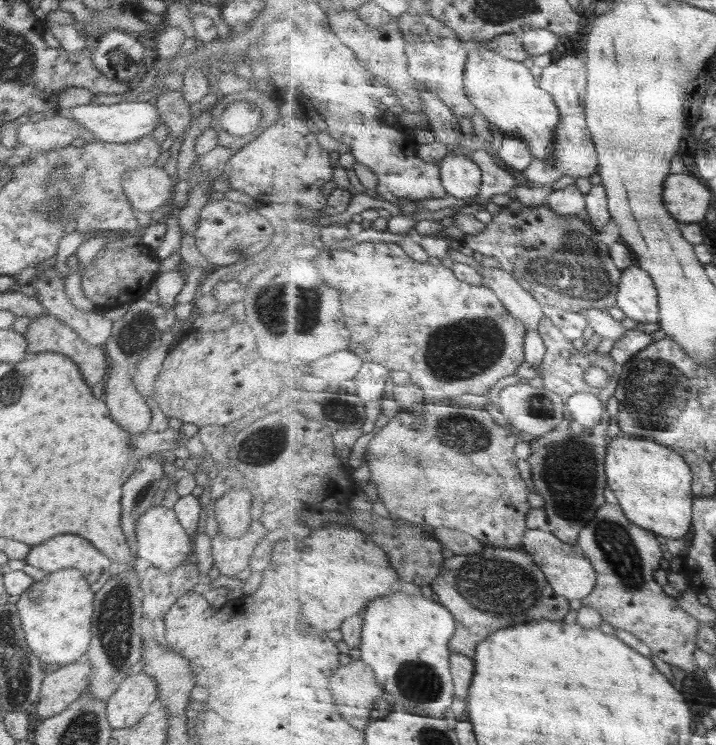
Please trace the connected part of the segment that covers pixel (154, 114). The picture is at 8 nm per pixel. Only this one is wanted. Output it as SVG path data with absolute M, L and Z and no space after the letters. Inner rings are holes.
M126 100L123 103L111 105L97 105L94 103L84 106L73 106L69 108L72 119L86 131L90 131L96 141L108 143L124 144L136 140L142 140L146 136L151 136L158 123L162 122L159 109L155 105L136 100Z

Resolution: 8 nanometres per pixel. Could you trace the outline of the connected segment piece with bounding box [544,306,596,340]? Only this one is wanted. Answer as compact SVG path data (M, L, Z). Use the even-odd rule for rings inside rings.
M544 306L546 316L552 318L554 324L559 326L570 340L578 340L596 333L596 328L590 324L590 318L588 314L584 314L584 310L590 310L590 308L582 308L578 314L578 312L556 308L556 306Z

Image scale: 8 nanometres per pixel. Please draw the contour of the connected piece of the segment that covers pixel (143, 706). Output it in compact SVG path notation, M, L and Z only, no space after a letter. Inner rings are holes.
M140 671L126 677L105 702L107 721L113 729L130 728L143 719L157 698L154 679Z

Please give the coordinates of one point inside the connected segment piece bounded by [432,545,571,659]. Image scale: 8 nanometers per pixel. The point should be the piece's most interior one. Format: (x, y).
(497, 588)

